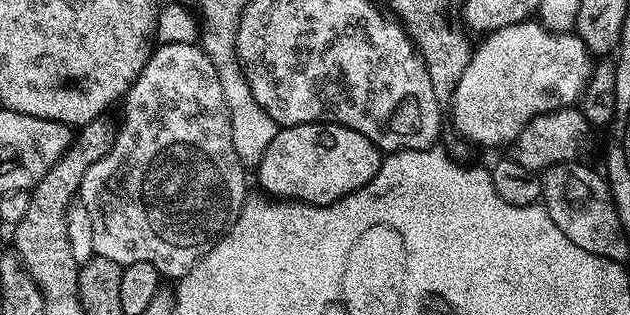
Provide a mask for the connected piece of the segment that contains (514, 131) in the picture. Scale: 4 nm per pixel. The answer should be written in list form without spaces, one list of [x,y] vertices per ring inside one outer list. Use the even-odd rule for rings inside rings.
[[[527,21],[517,23],[516,25],[508,25],[499,31],[491,31],[489,35],[481,40],[479,47],[473,48],[468,65],[464,69],[464,73],[460,77],[460,85],[456,85],[454,96],[448,100],[448,115],[454,118],[454,127],[467,139],[470,143],[475,143],[478,147],[502,147],[513,144],[516,139],[521,137],[521,131],[524,130],[533,119],[541,115],[547,115],[553,111],[558,111],[562,107],[573,107],[582,98],[582,91],[588,85],[590,73],[592,70],[592,56],[590,50],[584,45],[584,41],[580,41],[577,33],[569,31],[549,31],[545,25],[537,21]]]

